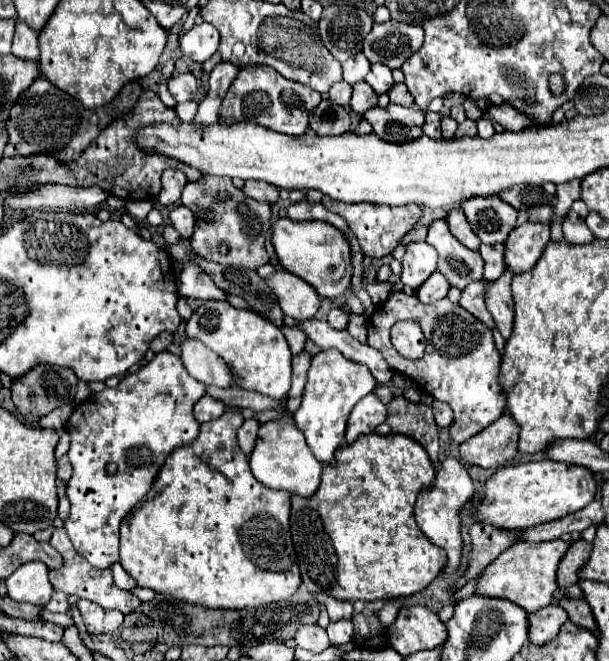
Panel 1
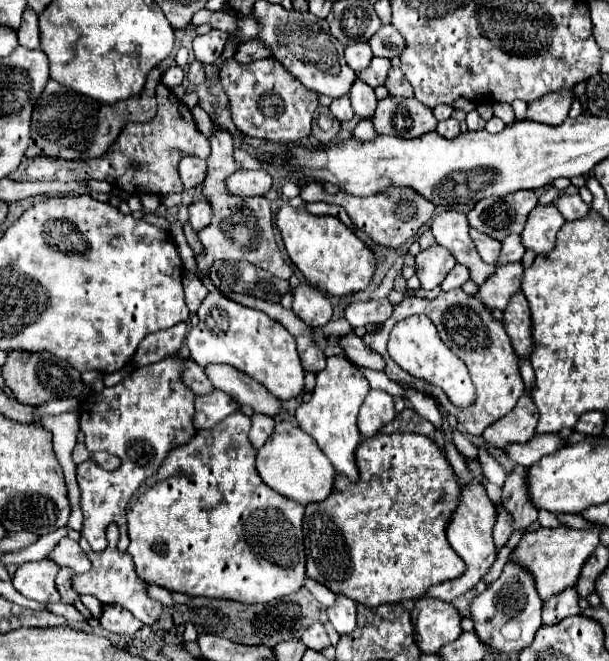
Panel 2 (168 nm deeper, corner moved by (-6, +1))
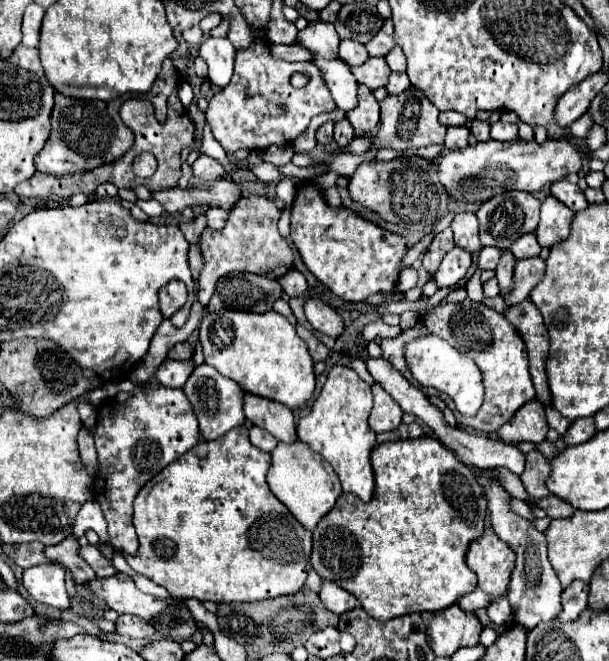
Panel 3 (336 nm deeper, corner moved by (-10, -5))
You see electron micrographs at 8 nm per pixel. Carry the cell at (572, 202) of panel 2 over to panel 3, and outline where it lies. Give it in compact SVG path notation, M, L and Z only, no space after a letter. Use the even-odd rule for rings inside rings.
M559 179L559 181L551 183L551 195L555 199L559 199L561 203L565 203L575 213L583 211L583 207L587 207L587 199L585 199L583 191L579 189L579 185L571 183L569 179Z

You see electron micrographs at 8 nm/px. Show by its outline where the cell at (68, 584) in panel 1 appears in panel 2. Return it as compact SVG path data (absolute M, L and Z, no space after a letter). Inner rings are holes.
M112 523L107 528L107 540L109 541L109 547L103 551L103 553L95 553L91 551L91 547L87 545L87 541L83 541L83 537L79 539L79 545L81 549L87 553L89 561L91 561L91 571L83 573L83 575L73 575L71 577L71 587L79 593L79 595L93 595L97 597L101 603L107 603L107 605L119 605L123 609L129 609L139 621L143 621L145 625L153 625L159 615L163 613L163 605L159 601L153 601L147 597L145 593L145 581L141 581L135 573L135 565L131 561L131 555L129 553L123 553L117 549L117 543L119 540L119 530L117 526Z

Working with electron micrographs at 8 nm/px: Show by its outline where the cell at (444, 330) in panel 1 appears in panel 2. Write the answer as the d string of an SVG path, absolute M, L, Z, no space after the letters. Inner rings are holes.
M453 289L453 291L447 291L447 293L439 293L439 297L435 299L417 299L417 297L405 297L399 305L393 307L393 315L379 327L379 331L375 333L367 333L363 337L363 341L379 351L385 361L387 361L387 375L401 383L409 383L411 387L419 389L419 391L425 391L425 393L431 393L439 399L439 403L443 405L445 411L449 411L451 415L455 415L465 431L469 435L475 435L479 437L491 423L495 423L497 419L501 419L503 415L507 415L515 403L519 401L519 397L523 395L525 391L525 385L523 385L523 379L521 379L521 373L519 373L519 359L511 347L511 341L509 341L509 335L505 333L503 329L503 323L497 321L491 311L481 303L477 301L477 297L469 297L465 295L461 289ZM413 313L425 313L437 327L439 331L439 337L443 339L443 343L453 349L453 353L467 365L469 369L469 375L471 375L471 381L475 385L475 401L471 407L467 409L459 409L455 407L447 395L443 391L439 391L439 387L423 381L423 379L417 379L417 377L409 377L409 373L405 373L393 359L391 355L387 353L387 339L389 339L389 333L391 329L395 327L397 321L401 321L403 317L409 317Z

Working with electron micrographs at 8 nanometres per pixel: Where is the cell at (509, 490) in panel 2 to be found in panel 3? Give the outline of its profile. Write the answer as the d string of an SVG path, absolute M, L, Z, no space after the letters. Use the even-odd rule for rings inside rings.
M533 449L531 453L527 453L527 463L525 463L521 481L531 497L541 499L541 497L549 495L549 491L545 487L549 473L551 473L551 463L539 449Z

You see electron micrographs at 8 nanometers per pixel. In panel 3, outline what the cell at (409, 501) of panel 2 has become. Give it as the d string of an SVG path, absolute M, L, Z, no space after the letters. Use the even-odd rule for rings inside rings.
M417 437L377 445L371 453L375 471L375 493L369 503L343 493L319 527L313 531L311 563L321 579L331 579L355 595L361 607L379 621L395 617L443 611L477 587L475 573L467 567L465 557L475 537L485 531L487 499L483 487L469 467L463 467L435 437Z

